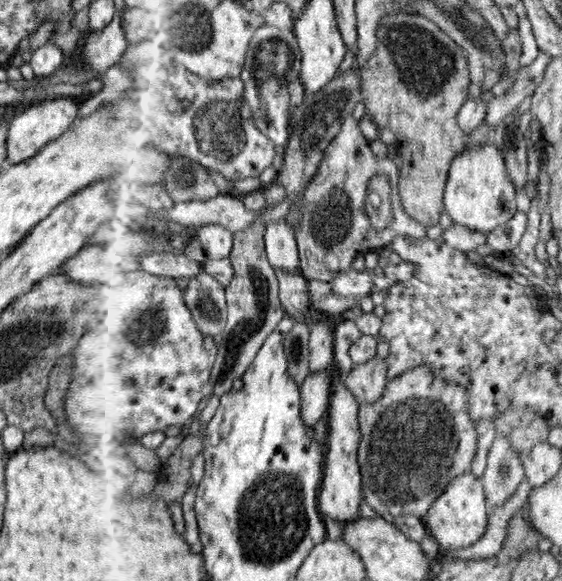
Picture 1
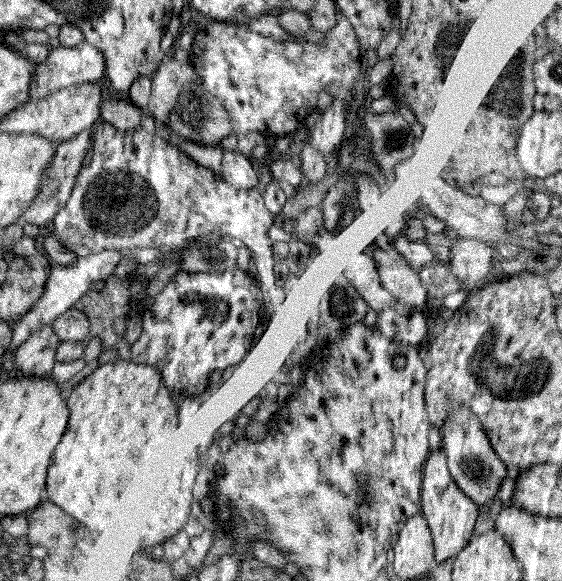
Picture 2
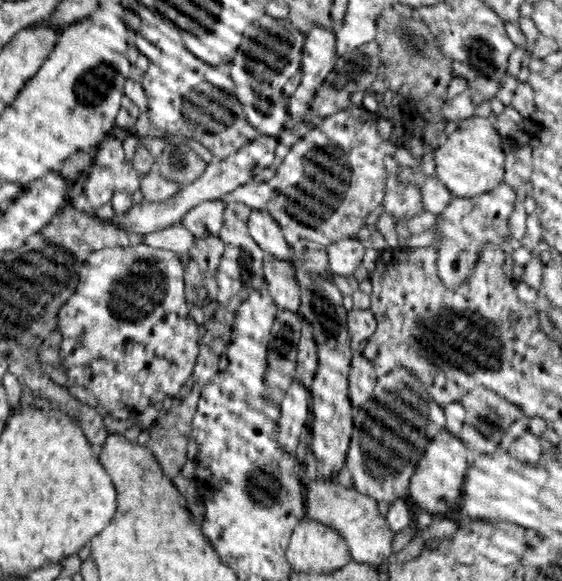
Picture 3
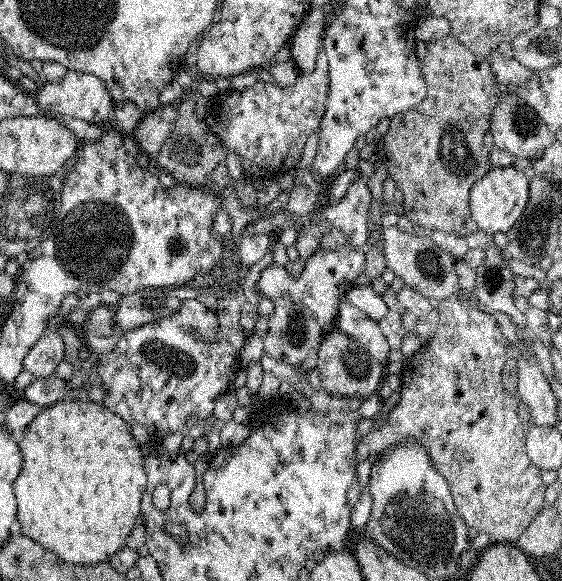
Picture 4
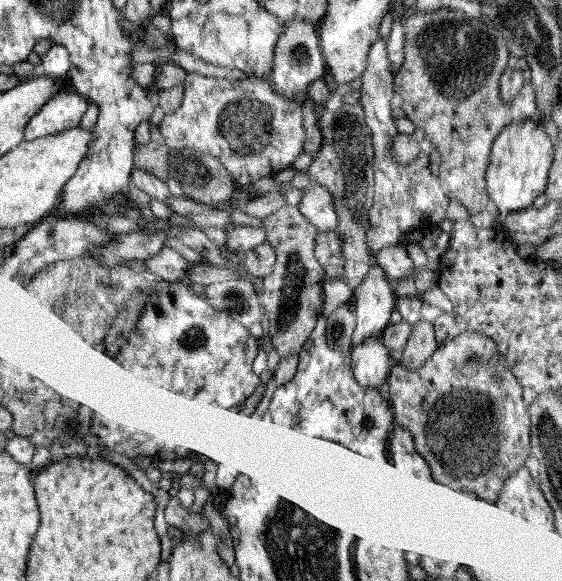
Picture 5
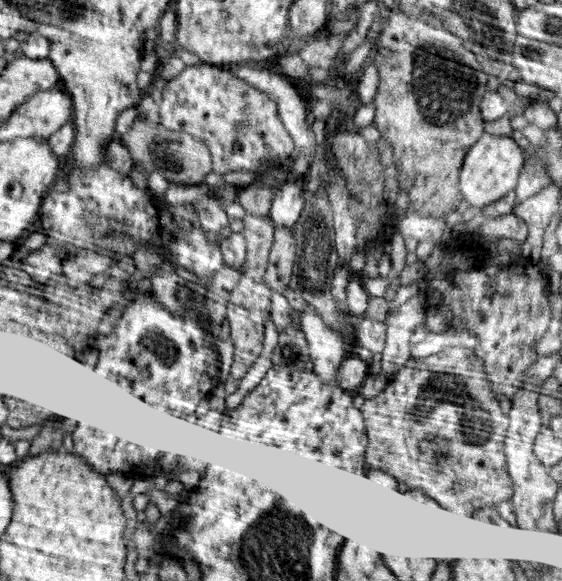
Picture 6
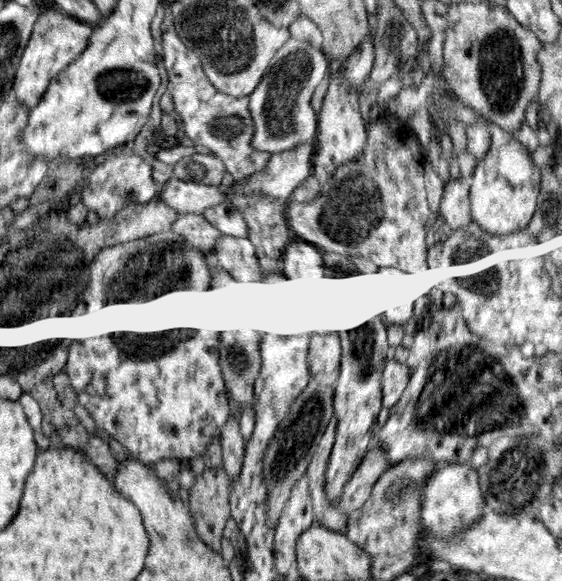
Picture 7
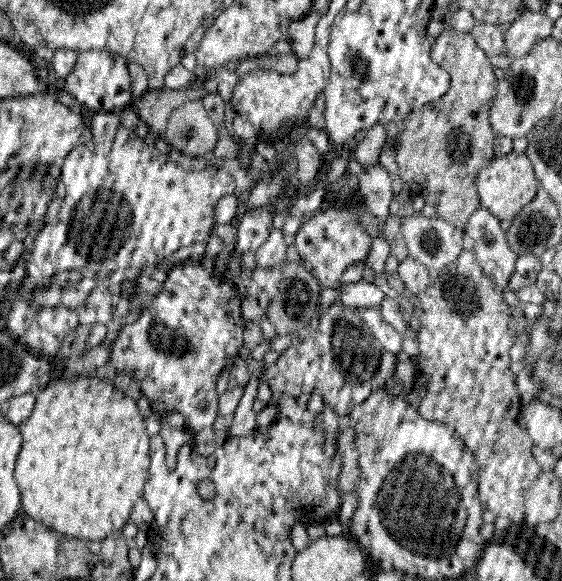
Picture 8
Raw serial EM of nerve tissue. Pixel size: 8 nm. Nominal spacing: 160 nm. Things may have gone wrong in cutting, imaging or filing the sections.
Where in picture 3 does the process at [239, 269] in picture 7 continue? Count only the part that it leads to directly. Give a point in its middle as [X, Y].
[207, 253]

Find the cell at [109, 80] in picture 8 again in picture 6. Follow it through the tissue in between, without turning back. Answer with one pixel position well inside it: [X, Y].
[3, 94]

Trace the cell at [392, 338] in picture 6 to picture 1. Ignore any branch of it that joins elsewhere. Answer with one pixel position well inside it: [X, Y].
[367, 380]

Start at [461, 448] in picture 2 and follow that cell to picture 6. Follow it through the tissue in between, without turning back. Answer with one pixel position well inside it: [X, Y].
[412, 566]

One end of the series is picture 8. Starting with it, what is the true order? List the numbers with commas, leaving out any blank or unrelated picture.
8, 4, 2, 6, 5, 1, 3, 7

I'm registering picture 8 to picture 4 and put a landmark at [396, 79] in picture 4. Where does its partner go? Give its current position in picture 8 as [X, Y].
[404, 70]

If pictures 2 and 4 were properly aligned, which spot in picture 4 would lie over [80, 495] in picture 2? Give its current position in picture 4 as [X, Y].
[45, 539]

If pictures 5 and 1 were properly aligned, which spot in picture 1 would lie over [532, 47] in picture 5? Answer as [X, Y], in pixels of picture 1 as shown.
[496, 69]

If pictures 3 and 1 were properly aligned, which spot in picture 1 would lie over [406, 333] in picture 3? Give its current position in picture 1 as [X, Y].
[422, 359]

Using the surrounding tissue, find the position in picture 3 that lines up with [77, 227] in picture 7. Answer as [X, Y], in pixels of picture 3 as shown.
[69, 230]

